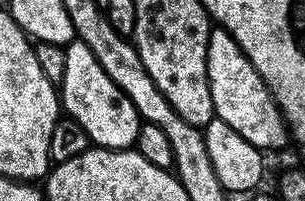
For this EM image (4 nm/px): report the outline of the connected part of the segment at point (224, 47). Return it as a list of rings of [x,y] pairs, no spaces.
[[[219,26],[213,27],[206,46],[206,74],[210,82],[210,98],[214,98],[215,119],[238,130],[246,142],[261,150],[280,148],[289,143],[288,126],[266,82],[262,82],[258,70],[254,70],[238,42],[234,42],[227,30]]]

